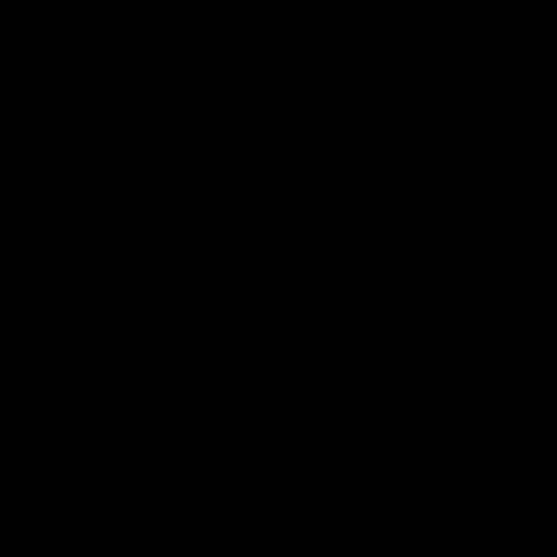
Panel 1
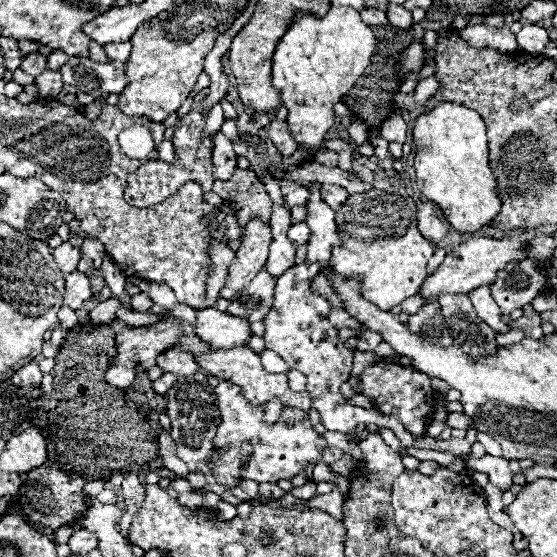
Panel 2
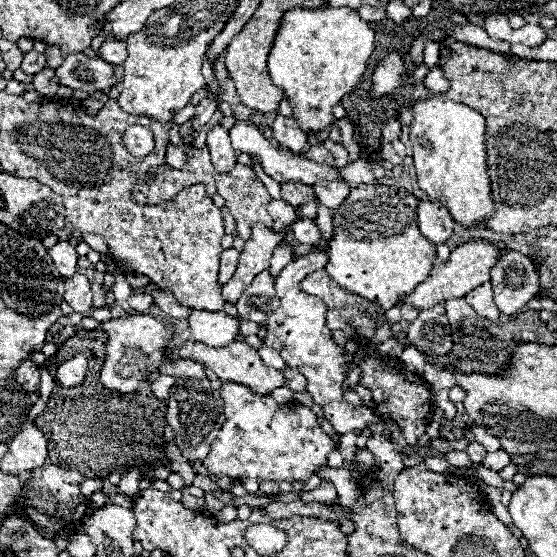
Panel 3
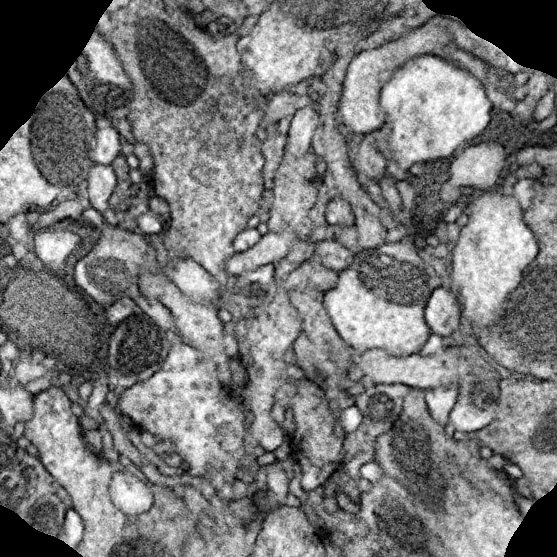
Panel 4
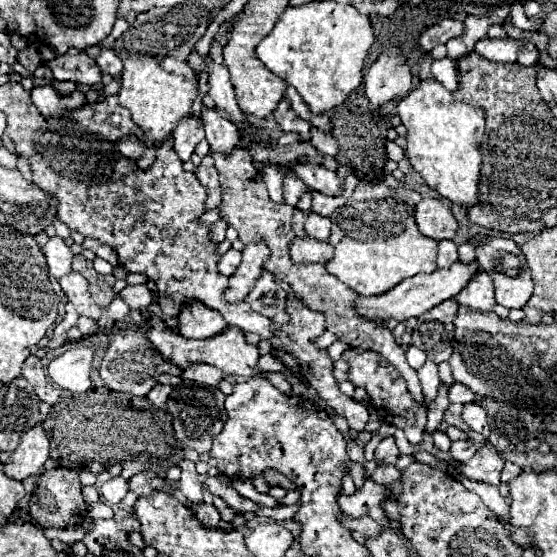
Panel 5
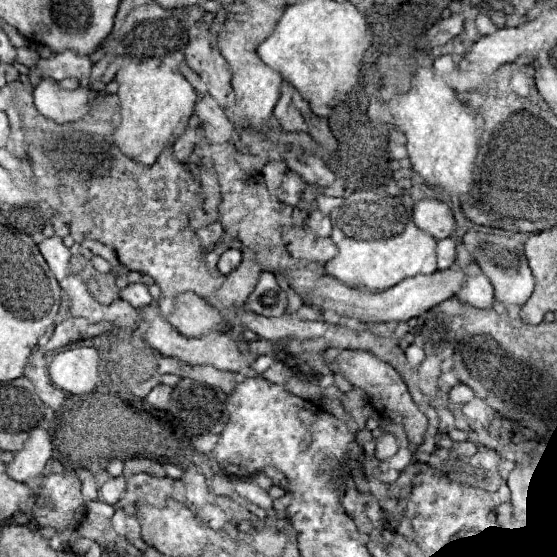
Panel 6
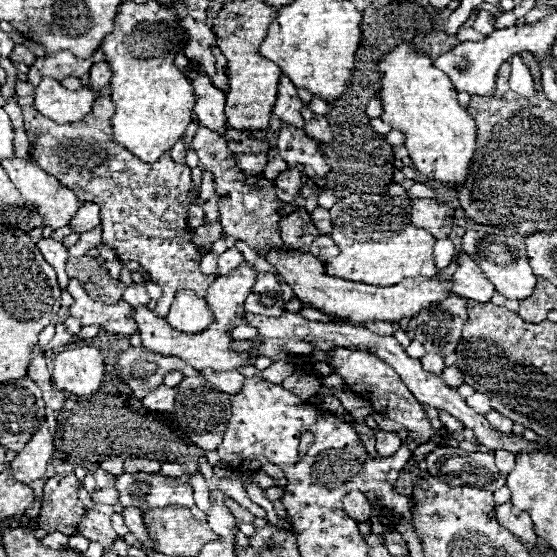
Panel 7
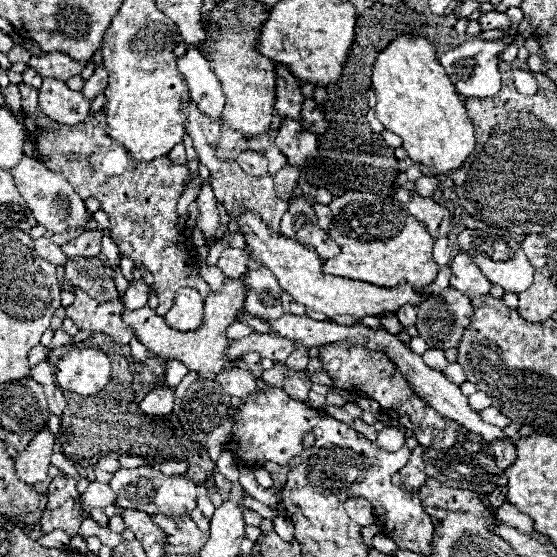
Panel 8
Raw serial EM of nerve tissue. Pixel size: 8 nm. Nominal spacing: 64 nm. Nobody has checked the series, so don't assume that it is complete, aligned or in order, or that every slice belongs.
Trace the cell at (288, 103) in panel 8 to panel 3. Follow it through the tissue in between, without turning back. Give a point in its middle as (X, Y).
(287, 132)

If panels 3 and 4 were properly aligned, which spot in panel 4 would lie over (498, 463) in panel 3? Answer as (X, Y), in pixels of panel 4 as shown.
(367, 551)

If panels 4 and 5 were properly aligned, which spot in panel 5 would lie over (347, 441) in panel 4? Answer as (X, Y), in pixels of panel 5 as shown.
(423, 380)

